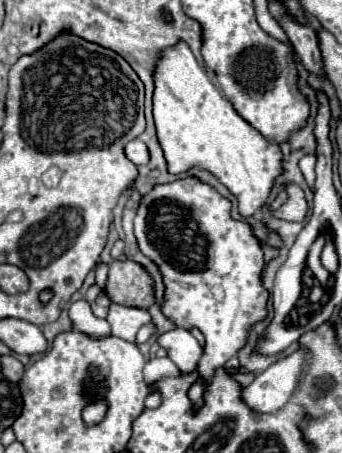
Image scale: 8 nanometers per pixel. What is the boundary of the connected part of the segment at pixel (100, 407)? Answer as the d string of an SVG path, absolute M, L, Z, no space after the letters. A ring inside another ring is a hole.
M100 399L100 401L96 401L96 403L90 403L90 405L84 409L82 417L84 417L84 421L86 421L88 425L94 425L94 423L98 423L98 421L104 419L104 413L106 413L106 403Z

